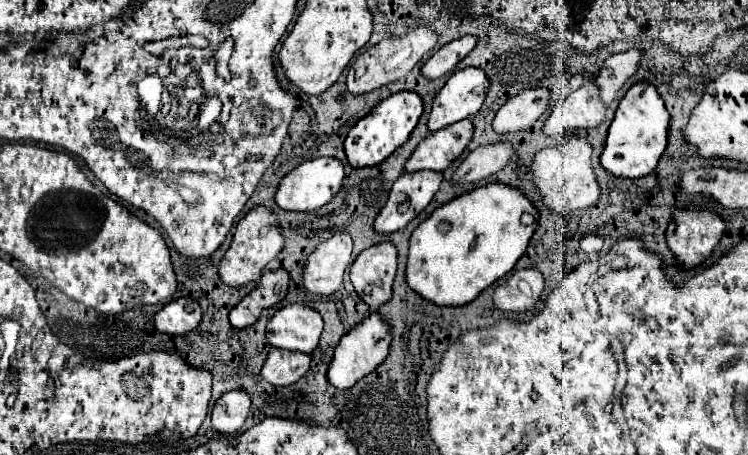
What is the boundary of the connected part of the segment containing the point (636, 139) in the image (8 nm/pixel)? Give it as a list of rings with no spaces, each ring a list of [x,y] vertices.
[[[633,84],[615,110],[615,118],[609,126],[605,148],[601,154],[601,166],[619,178],[641,178],[647,176],[659,162],[667,148],[669,112],[653,84]]]

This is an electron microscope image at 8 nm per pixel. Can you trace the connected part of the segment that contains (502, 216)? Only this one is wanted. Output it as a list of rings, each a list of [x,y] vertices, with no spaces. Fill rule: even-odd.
[[[487,184],[475,188],[437,208],[411,234],[407,260],[409,288],[437,306],[469,304],[487,286],[513,270],[515,262],[523,256],[529,238],[535,232],[535,224],[521,224],[521,216],[525,212],[539,218],[539,212],[529,198],[505,184]],[[443,222],[449,224],[447,232],[439,228]]]

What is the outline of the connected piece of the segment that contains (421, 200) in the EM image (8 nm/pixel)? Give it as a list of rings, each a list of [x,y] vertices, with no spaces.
[[[441,172],[403,174],[393,184],[387,204],[373,222],[373,230],[379,234],[391,234],[405,228],[433,200],[441,180]]]

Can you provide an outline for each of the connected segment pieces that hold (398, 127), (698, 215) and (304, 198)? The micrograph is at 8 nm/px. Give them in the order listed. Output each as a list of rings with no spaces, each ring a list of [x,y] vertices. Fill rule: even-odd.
[[[399,92],[385,98],[365,118],[361,118],[353,130],[349,130],[343,142],[347,162],[353,168],[369,168],[381,164],[389,154],[393,154],[401,144],[407,142],[409,134],[419,122],[421,112],[423,112],[423,102],[415,92]]]
[[[675,210],[665,238],[677,266],[683,270],[697,268],[705,262],[723,236],[723,220],[713,212]]]
[[[315,158],[309,160],[297,168],[293,168],[289,174],[285,174],[277,186],[277,194],[275,194],[275,202],[279,208],[283,210],[293,210],[293,212],[311,212],[317,210],[325,204],[329,204],[329,200],[341,190],[345,172],[343,172],[343,164],[337,158]]]

